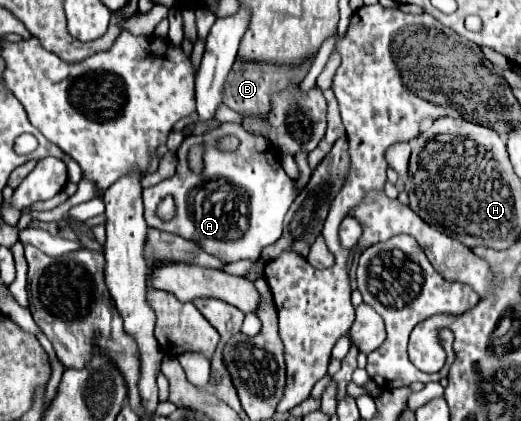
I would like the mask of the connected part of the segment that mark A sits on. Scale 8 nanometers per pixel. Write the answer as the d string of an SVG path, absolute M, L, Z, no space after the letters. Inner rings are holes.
M222 123L200 137L188 135L176 155L176 175L144 189L144 215L148 227L194 241L202 251L218 257L222 263L240 259L258 261L260 251L280 239L284 215L296 199L296 183L284 173L280 153L274 151L268 137L248 133L236 123ZM224 135L236 135L240 139L240 147L234 153L216 149L218 139ZM196 143L204 143L202 173L194 173L188 167L188 149ZM164 197L172 197L176 203L176 215L170 221L162 221L156 215L156 209Z

